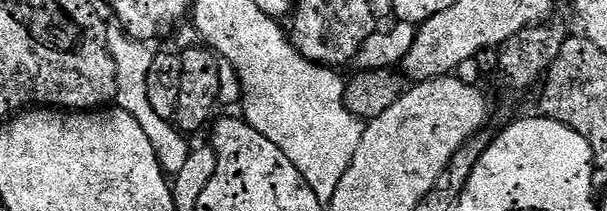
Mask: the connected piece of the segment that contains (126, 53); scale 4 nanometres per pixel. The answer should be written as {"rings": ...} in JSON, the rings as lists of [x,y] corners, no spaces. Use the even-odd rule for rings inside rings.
{"rings":[[[119,24],[108,25],[108,50],[116,64],[115,104],[138,119],[138,127],[146,131],[146,139],[150,139],[150,147],[154,147],[158,163],[164,168],[165,174],[175,175],[186,164],[190,152],[189,138],[172,121],[162,119],[162,115],[150,107],[150,98],[146,95],[146,75],[150,75],[150,63],[156,58],[157,50],[148,45],[151,44],[147,40],[129,37],[128,30]]]}

